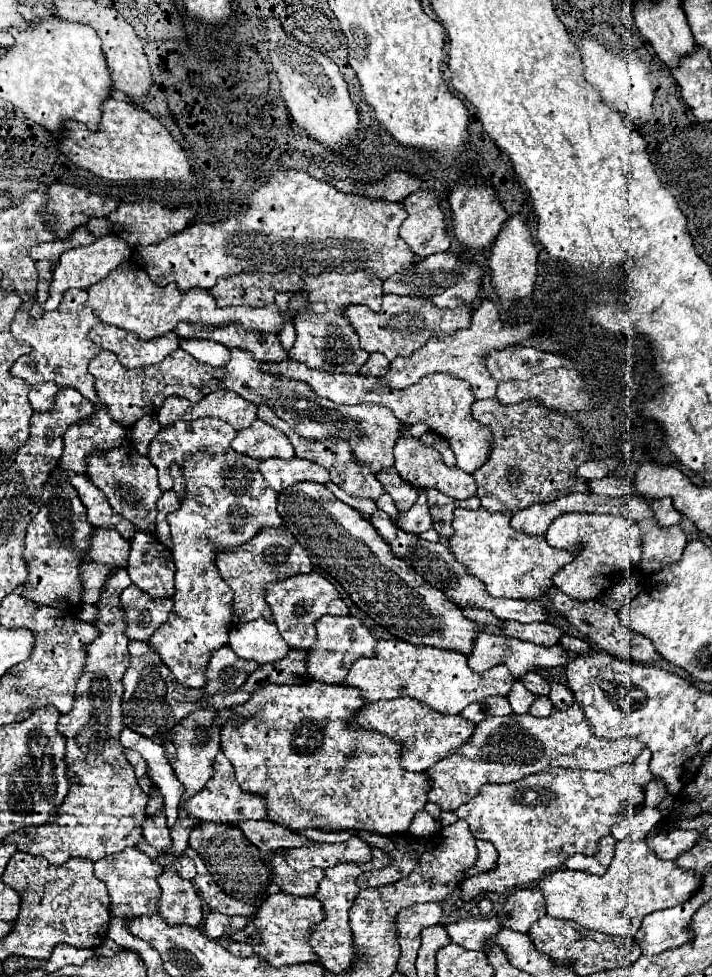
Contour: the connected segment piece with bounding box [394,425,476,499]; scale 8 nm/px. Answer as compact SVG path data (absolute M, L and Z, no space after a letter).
M404 425L404 433L406 435L402 437L402 441L398 441L398 445L394 447L394 459L396 459L394 467L396 467L396 471L400 473L400 477L404 481L410 481L414 485L422 485L424 489L428 489L428 487L440 489L442 493L446 493L450 497L456 497L456 499L466 499L466 497L476 493L476 483L468 473L464 473L458 467L454 467L454 469L444 467L442 457L434 449L424 447L418 439L408 435L408 425Z

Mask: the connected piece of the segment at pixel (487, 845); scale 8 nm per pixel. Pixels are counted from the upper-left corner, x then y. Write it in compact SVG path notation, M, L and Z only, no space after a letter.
M482 839L476 841L476 847L478 847L476 863L474 863L474 867L470 867L470 869L464 873L464 879L474 877L474 875L478 875L478 873L492 871L492 869L496 867L496 861L498 861L498 851L496 851L496 847L494 847L490 841L482 841Z

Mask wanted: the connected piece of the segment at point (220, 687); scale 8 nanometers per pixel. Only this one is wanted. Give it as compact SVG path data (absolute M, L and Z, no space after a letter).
M228 645L212 653L206 667L206 685L202 687L208 697L226 695L244 685L244 681L258 669L256 661L238 657Z

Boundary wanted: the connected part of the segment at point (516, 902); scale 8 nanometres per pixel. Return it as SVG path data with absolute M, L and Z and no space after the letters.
M536 885L514 891L500 913L514 913L514 921L510 921L508 927L514 931L526 933L530 925L546 913L542 891Z

